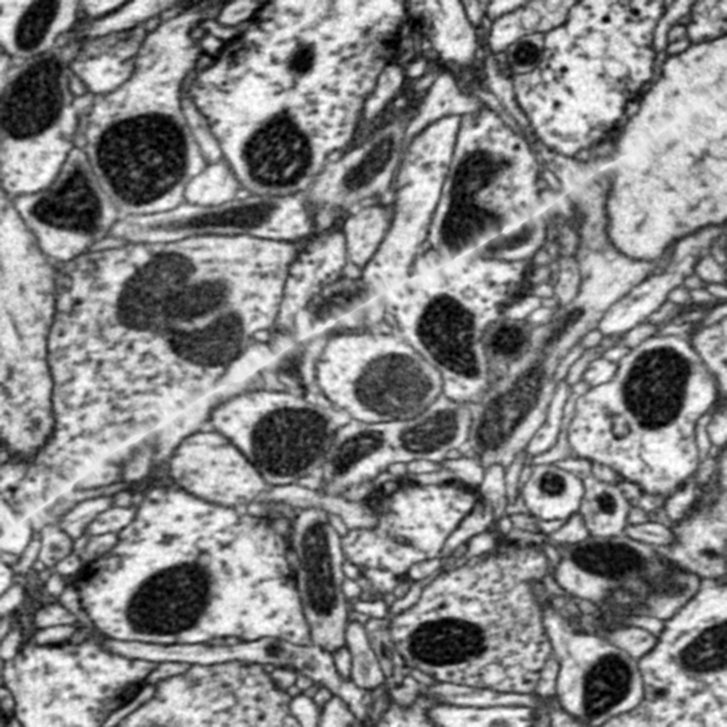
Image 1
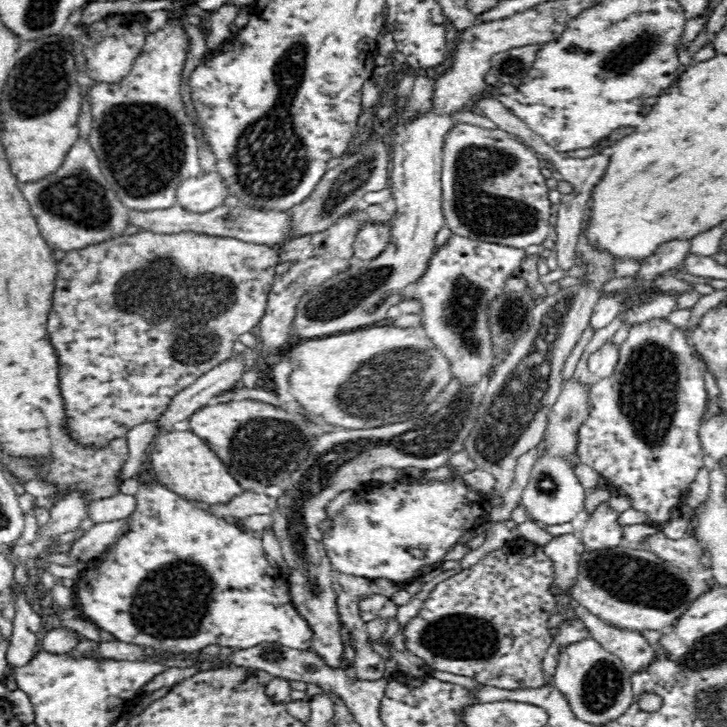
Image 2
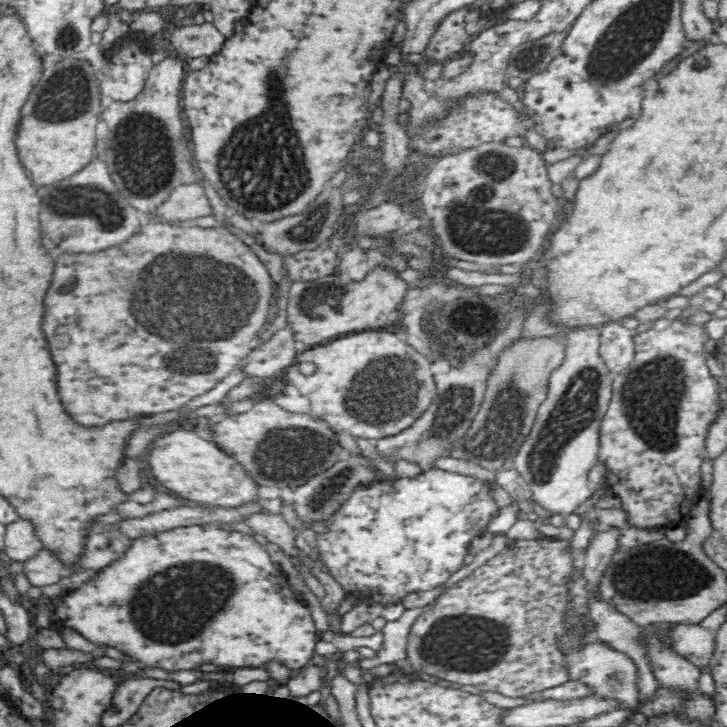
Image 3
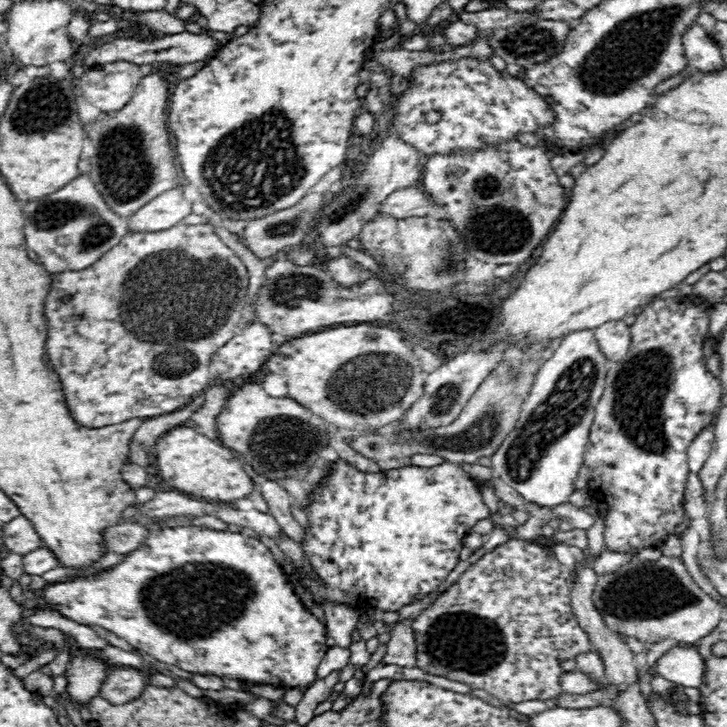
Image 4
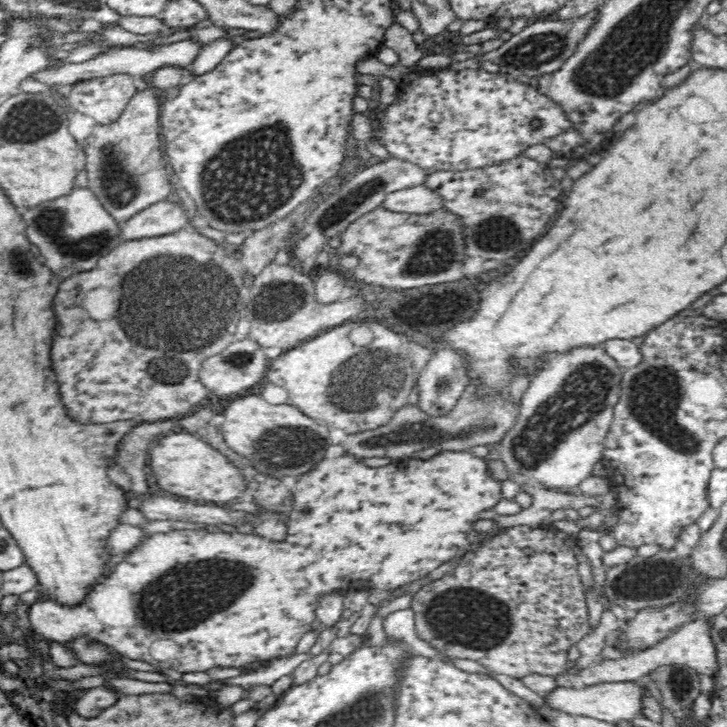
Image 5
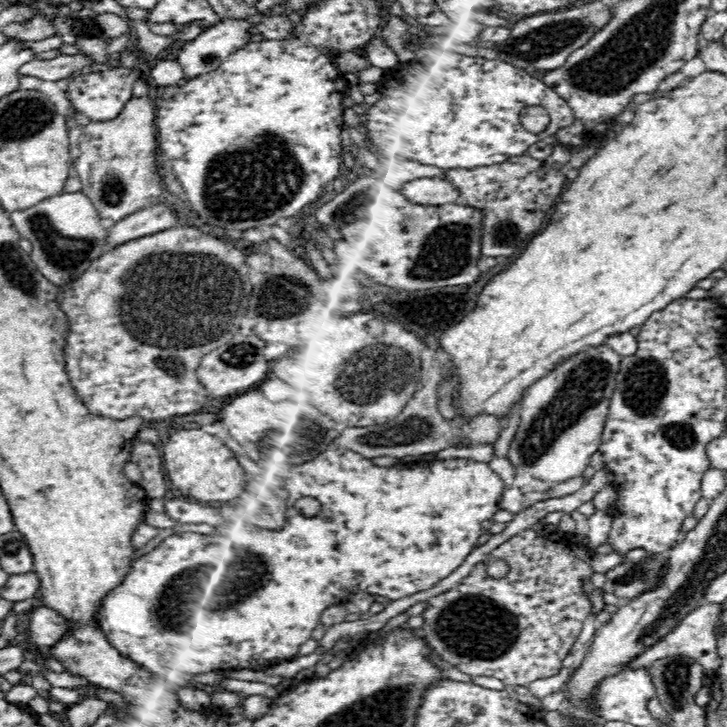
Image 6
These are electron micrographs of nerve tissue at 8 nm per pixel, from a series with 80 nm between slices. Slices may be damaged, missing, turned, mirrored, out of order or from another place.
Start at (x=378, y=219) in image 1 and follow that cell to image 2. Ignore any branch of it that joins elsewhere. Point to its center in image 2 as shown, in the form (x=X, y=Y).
(x=374, y=237)

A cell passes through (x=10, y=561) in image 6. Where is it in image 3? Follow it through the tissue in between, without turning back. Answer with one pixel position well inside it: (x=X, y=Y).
(x=23, y=540)

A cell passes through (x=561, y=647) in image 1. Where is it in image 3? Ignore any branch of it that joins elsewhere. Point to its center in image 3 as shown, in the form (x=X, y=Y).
(x=614, y=676)

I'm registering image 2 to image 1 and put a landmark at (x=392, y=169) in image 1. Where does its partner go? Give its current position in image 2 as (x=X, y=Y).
(x=388, y=168)

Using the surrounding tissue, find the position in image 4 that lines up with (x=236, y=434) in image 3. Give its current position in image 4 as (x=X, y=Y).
(x=228, y=427)

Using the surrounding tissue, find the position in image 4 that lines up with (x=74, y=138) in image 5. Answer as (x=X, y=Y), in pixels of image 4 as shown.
(x=78, y=131)

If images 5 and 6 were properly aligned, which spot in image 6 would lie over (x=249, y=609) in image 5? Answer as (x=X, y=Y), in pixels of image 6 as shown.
(x=253, y=608)

